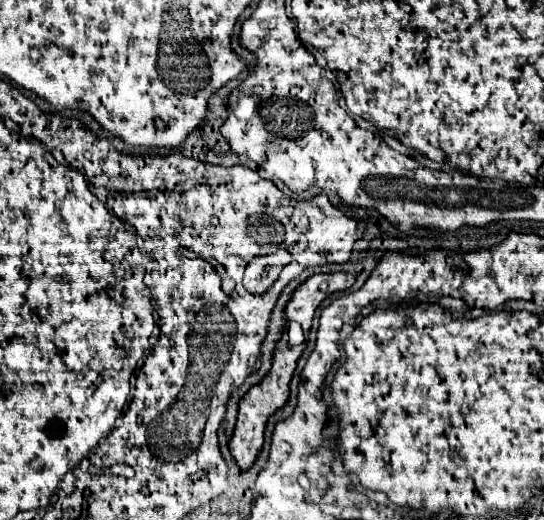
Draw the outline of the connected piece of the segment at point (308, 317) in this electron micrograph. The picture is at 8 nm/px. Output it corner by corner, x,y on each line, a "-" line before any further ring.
336,272
336,274
314,274
310,280
306,280
290,298
286,306
286,316
289,321
301,324
304,334
307,334
312,326
315,310
326,296
348,290
356,282
354,272

